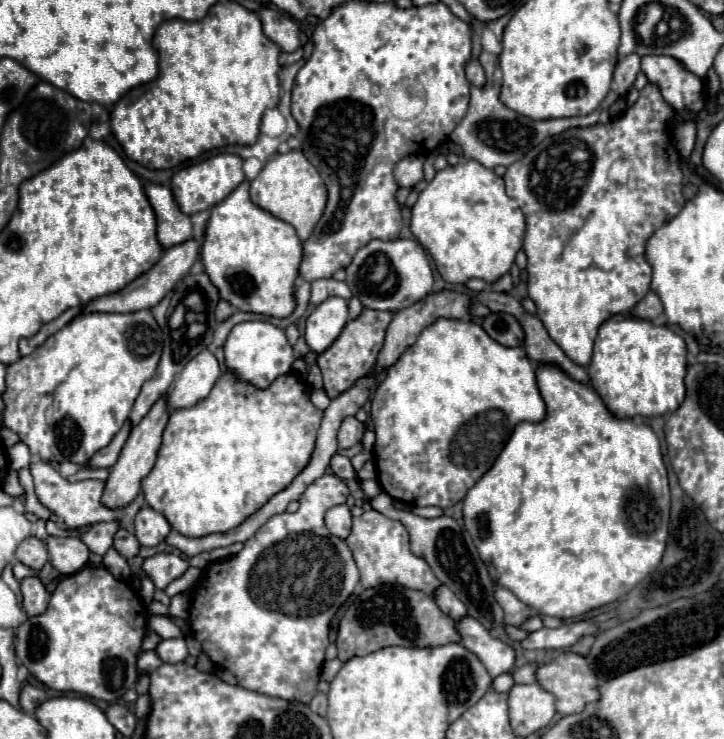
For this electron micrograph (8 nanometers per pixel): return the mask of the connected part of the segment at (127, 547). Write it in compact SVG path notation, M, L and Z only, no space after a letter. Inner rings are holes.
M120 528L114 536L114 548L124 556L124 558L132 558L132 556L138 556L138 550L140 550L140 542L136 540L134 534L126 532L124 528Z

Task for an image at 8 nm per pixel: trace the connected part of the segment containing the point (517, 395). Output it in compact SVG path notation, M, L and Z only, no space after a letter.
M448 318L436 320L428 328L424 328L424 332L418 336L416 344L408 346L402 352L402 356L398 358L398 362L386 370L386 378L380 382L380 386L374 392L372 406L370 406L370 418L372 418L374 434L376 434L374 464L378 470L378 482L386 494L390 494L394 500L400 500L410 506L440 506L440 508L454 506L492 468L494 460L498 458L498 454L504 448L504 442L510 438L514 426L518 422L540 422L540 420L544 420L544 416L546 416L546 404L544 404L544 400L538 392L538 386L536 386L536 370L530 364L530 360L522 348L508 348L502 344L496 344L496 340L492 340L484 332L484 328L474 322L448 320Z

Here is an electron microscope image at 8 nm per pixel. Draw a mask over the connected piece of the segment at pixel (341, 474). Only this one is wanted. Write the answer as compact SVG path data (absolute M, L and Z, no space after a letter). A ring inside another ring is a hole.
M336 454L336 456L332 458L330 468L334 470L334 474L336 474L340 480L352 480L352 478L356 478L356 472L354 472L350 460L348 460L346 456L342 456L342 454Z

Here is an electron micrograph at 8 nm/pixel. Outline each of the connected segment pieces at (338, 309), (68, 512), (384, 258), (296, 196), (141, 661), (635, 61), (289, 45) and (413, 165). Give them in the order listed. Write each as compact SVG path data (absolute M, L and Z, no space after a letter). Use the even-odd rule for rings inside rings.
M328 298L306 320L306 342L320 354L324 352L348 322L348 302L344 298Z
M36 460L30 464L30 474L34 478L34 492L36 492L36 498L40 500L40 504L46 506L50 512L54 512L58 518L62 518L70 528L116 520L116 510L100 504L100 496L104 492L104 482L100 482L100 480L68 482L66 478L60 476L60 472L56 468L52 468L48 462L42 462L42 460Z
M372 240L364 248L360 248L360 252L356 252L352 264L346 268L346 284L366 308L398 312L428 296L432 292L434 278L424 248L418 242Z
M290 150L288 154L276 154L266 162L262 172L250 184L250 200L272 216L292 224L298 238L304 242L324 214L328 192L318 170L306 160L302 150Z
M146 650L138 656L138 672L152 674L162 664L160 656L156 656L156 650Z
M632 54L632 56L626 56L622 62L618 62L614 70L614 82L618 86L620 96L626 96L632 90L638 72L640 72L640 56Z
M264 8L260 10L260 20L264 34L284 52L294 52L300 46L300 28L288 14L282 14L274 8Z
M408 156L408 158L400 160L400 162L396 164L396 168L394 168L396 182L398 182L400 186L406 186L406 188L416 186L416 184L424 178L422 164L424 164L424 158L422 158L422 156Z

